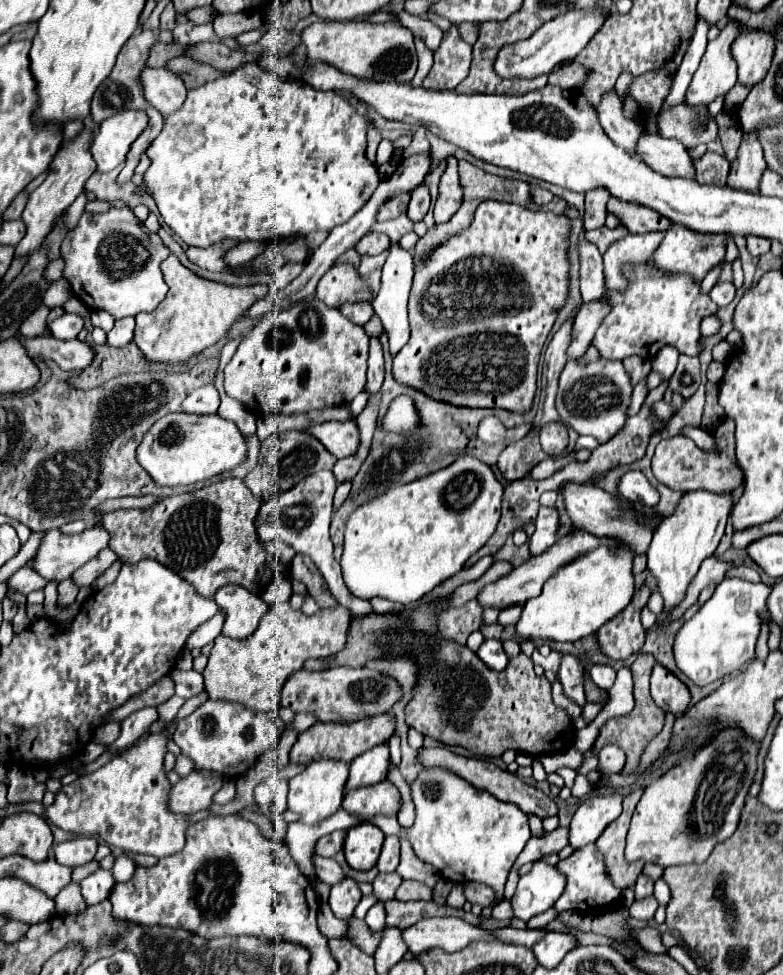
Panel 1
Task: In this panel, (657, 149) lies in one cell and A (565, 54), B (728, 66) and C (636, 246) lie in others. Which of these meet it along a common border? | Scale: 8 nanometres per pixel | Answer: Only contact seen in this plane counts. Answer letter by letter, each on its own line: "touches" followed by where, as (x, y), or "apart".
A: apart
B: apart
C: apart

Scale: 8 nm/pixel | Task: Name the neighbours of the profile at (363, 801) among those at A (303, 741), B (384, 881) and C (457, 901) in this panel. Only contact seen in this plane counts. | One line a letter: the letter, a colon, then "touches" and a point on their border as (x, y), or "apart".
A: apart
B: apart
C: apart

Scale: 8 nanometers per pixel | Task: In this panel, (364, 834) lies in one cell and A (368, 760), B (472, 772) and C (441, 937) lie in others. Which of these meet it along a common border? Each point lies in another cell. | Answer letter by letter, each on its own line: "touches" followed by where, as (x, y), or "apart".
A: apart
B: apart
C: apart

